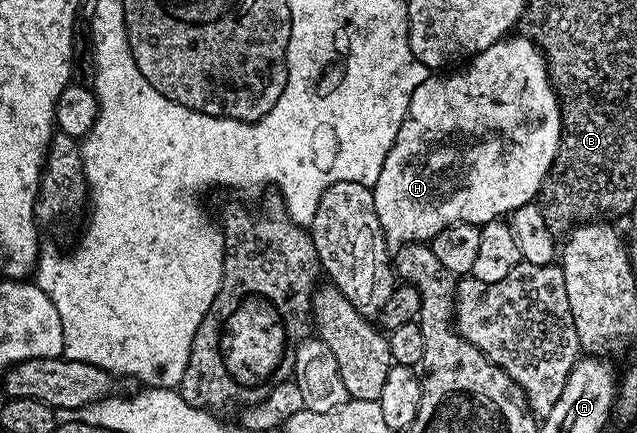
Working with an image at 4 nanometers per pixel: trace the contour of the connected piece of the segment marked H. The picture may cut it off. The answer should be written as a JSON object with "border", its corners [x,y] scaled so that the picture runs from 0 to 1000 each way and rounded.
{"border":[[[796,81],[780,92],[772,106],[766,106],[766,115],[749,120],[717,162],[706,162],[699,171],[670,173],[669,185],[659,189],[659,199],[653,199],[641,236],[641,263],[628,291],[628,309],[622,309],[622,328],[603,365],[603,393],[597,393],[597,411],[584,427],[590,467],[590,503],[597,503],[597,522],[606,543],[608,566],[630,568],[645,559],[662,559],[691,540],[691,531],[711,517],[755,522],[783,503],[799,501],[801,492],[816,476],[840,469],[841,455],[851,441],[851,427],[863,404],[863,390],[870,386],[870,372],[876,365],[876,339],[882,335],[882,256],[876,242],[876,222],[863,196],[856,129],[830,83],[807,81]]]}

